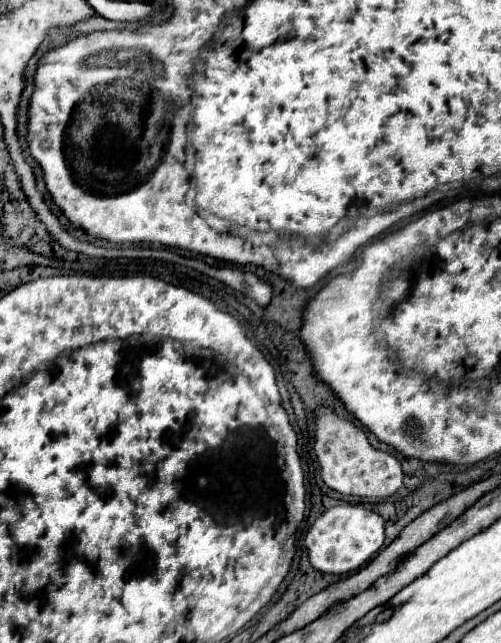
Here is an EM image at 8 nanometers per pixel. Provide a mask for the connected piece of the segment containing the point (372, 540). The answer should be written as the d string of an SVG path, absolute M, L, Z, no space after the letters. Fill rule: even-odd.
M337 505L327 509L305 537L305 547L309 549L311 565L323 573L349 573L361 569L365 563L373 559L373 555L381 549L385 541L383 533L383 517L375 511L369 511L359 505Z

